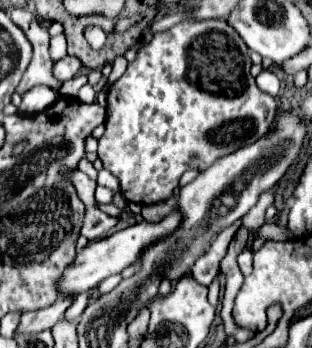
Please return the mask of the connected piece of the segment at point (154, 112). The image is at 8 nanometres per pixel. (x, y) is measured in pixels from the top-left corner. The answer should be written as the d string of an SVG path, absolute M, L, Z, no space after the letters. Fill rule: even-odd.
M222 18L180 22L170 30L156 32L150 44L138 50L134 62L108 90L106 130L98 140L98 158L120 180L120 194L128 202L156 204L168 200L186 170L204 170L214 160L256 142L268 132L276 118L276 102L258 90L250 68L248 46Z

